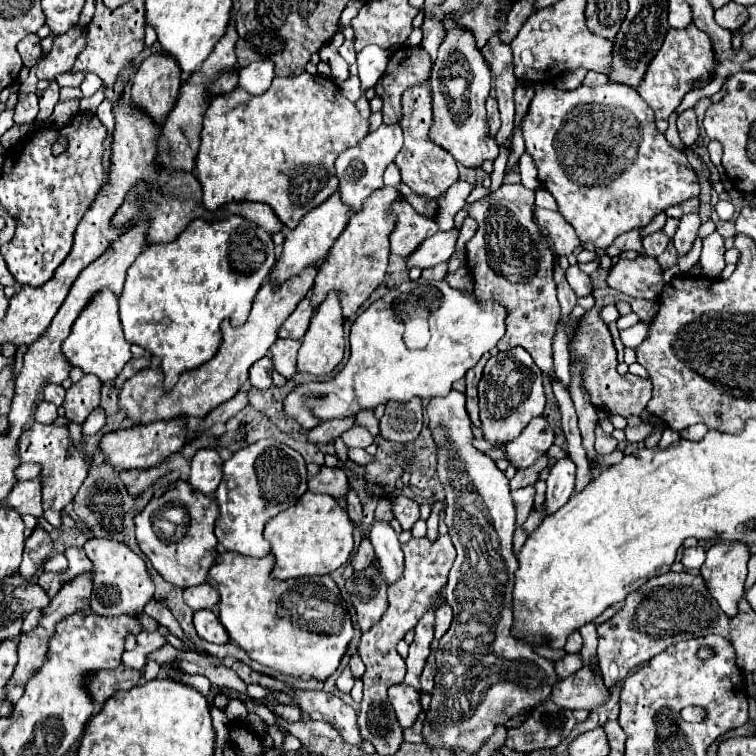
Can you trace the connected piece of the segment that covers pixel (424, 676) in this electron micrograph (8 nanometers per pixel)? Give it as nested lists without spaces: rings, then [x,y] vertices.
[[[431,651],[429,659],[427,659],[427,665],[421,673],[421,691],[427,691],[431,693],[433,691],[433,677],[435,677],[435,671],[437,671],[437,665],[435,665],[435,651]]]

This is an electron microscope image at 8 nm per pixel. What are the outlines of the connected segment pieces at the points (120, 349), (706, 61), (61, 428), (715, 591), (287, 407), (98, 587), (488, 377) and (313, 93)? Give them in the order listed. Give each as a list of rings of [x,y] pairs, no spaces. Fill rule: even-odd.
[[[101,291],[101,295],[93,295],[93,299],[85,305],[85,311],[81,311],[75,319],[71,335],[63,343],[63,355],[71,361],[71,365],[81,367],[85,373],[97,375],[101,381],[111,381],[121,373],[133,355],[131,343],[125,341],[123,335],[117,295],[113,295],[113,291]]]
[[[691,23],[685,29],[669,29],[659,53],[651,61],[637,91],[647,101],[647,105],[655,111],[655,119],[667,121],[669,115],[683,101],[685,93],[695,89],[693,83],[699,83],[699,81],[709,83],[715,75],[715,69],[717,69],[717,59],[713,55],[713,45],[709,37],[695,27],[695,23]]]
[[[59,417],[51,425],[35,423],[19,439],[19,459],[21,459],[21,463],[37,463],[41,467],[39,479],[43,485],[43,511],[45,511],[47,521],[53,527],[59,527],[63,507],[73,501],[73,497],[77,495],[81,483],[85,481],[87,469],[89,469],[85,453],[77,451],[71,437],[69,437],[67,421],[63,417]]]
[[[735,541],[729,545],[717,543],[709,547],[707,561],[701,567],[709,593],[729,617],[737,615],[737,601],[743,597],[749,559],[749,545]]]
[[[407,281],[401,283],[397,289],[391,289],[381,299],[373,301],[351,325],[351,355],[347,365],[329,381],[311,381],[301,383],[283,401],[283,413],[291,419],[295,419],[303,429],[313,429],[323,421],[329,419],[345,419],[355,417],[363,409],[375,409],[381,403],[389,401],[409,401],[413,397],[419,399],[431,399],[439,395],[447,395],[451,391],[451,385],[465,375],[467,369],[471,369],[483,353],[491,351],[499,339],[505,335],[505,309],[495,303],[479,303],[475,295],[467,291],[459,291],[449,287],[447,281]],[[403,309],[429,309],[429,331],[431,341],[425,349],[407,349],[403,343]]]
[[[93,537],[85,543],[83,549],[95,569],[95,581],[93,581],[93,593],[91,593],[93,613],[97,613],[101,617],[117,617],[117,615],[137,617],[137,615],[141,615],[145,605],[155,595],[155,585],[147,573],[145,561],[139,555],[135,555],[127,545],[117,543],[113,539],[95,539]]]
[[[523,347],[497,353],[487,361],[483,379],[479,381],[479,409],[485,441],[489,443],[511,441],[529,425],[531,419],[543,415],[547,403],[543,375],[535,373],[533,369],[537,369],[537,365]]]
[[[309,73],[297,77],[275,77],[271,87],[259,97],[239,89],[217,95],[205,111],[201,147],[195,159],[195,175],[203,187],[203,203],[209,211],[231,201],[267,203],[285,227],[295,229],[303,215],[319,207],[337,191],[339,181],[333,167],[337,155],[355,147],[367,133],[369,123],[359,117],[355,103],[341,95],[331,77]]]

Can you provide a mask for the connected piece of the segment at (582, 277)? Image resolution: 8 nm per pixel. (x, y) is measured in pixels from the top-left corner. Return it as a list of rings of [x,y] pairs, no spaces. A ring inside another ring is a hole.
[[[571,265],[567,269],[567,281],[571,285],[571,289],[579,295],[579,297],[587,297],[593,293],[593,285],[591,285],[591,277],[585,275],[577,265]]]

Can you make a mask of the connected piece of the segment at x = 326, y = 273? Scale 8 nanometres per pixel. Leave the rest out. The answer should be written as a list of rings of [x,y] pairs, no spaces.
[[[381,187],[377,189],[369,199],[365,199],[363,209],[357,215],[351,215],[347,227],[337,237],[335,245],[327,253],[325,261],[319,265],[317,277],[315,277],[315,297],[313,307],[317,307],[331,289],[339,293],[343,317],[351,317],[371,295],[373,289],[377,289],[383,283],[387,265],[389,265],[389,235],[395,227],[395,215],[391,211],[393,203],[397,199],[403,199],[401,191],[395,187]]]

